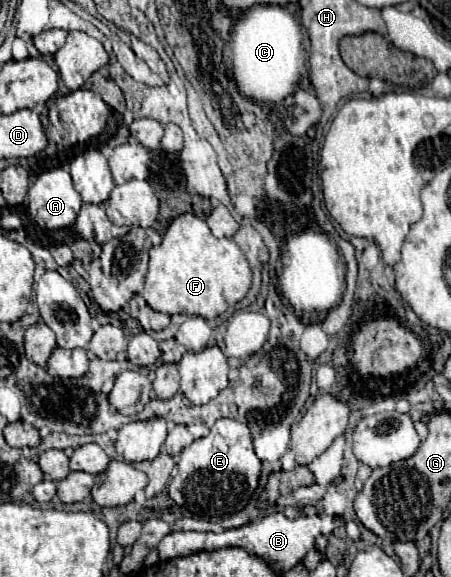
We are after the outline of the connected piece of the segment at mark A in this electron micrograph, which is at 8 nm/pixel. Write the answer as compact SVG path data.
M53 168L43 172L29 188L29 214L47 230L75 224L81 208L81 196L71 184L69 170Z

